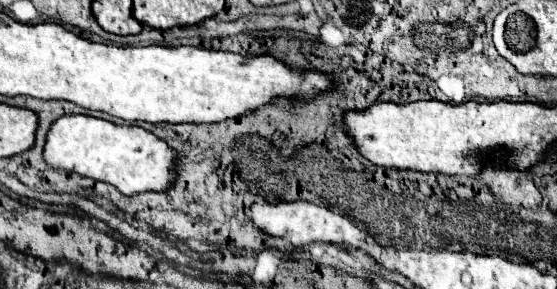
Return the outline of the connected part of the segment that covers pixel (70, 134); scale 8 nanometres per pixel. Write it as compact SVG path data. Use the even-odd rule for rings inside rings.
M88 114L58 118L44 146L44 160L68 172L116 186L122 194L164 192L176 182L176 150L140 126L118 126Z

